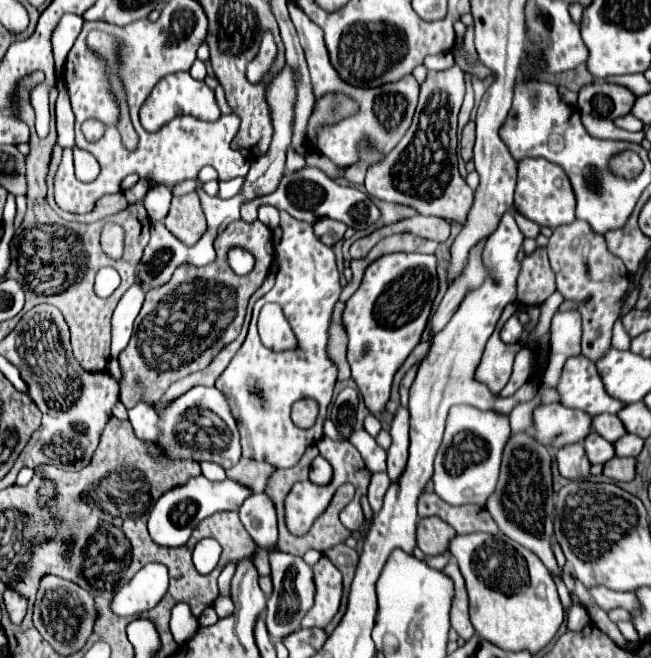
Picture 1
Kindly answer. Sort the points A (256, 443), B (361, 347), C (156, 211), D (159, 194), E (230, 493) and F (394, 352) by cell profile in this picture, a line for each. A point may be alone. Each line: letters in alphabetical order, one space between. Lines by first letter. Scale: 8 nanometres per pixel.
A
B F
C D
E

